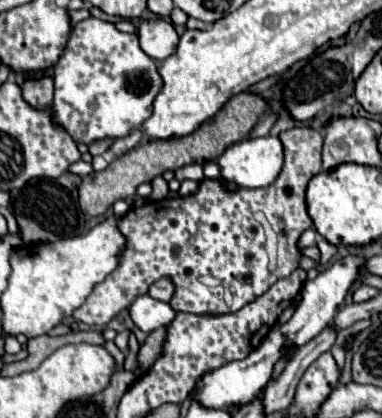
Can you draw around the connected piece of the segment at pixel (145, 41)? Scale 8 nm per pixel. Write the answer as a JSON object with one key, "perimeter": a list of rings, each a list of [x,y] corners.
{"perimeter":[[[151,18],[141,22],[137,28],[137,36],[141,42],[141,50],[155,60],[165,60],[177,52],[179,36],[167,18]]]}

